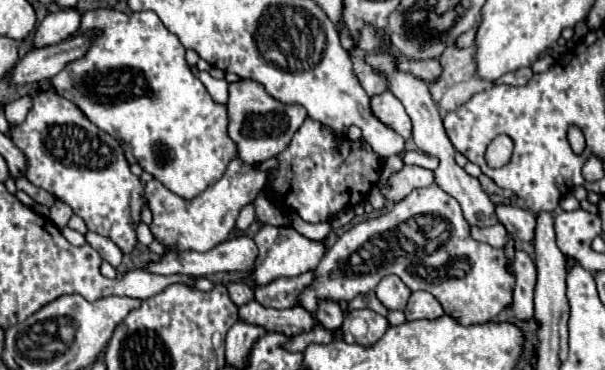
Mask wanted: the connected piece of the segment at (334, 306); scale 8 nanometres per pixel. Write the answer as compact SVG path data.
M321 301L319 303L319 311L317 311L317 319L321 321L321 325L329 331L329 333L337 333L343 325L343 319L345 319L345 313L341 311L339 303L335 301Z

